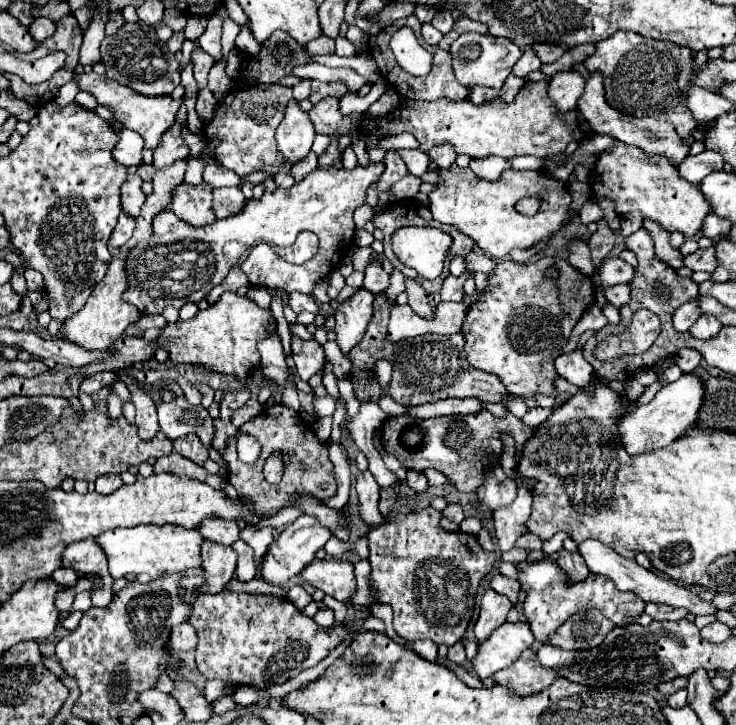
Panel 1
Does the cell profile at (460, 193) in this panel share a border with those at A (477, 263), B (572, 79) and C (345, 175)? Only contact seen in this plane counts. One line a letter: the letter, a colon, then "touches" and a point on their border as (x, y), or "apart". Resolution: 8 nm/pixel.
A: touches (490, 256)
B: apart
C: apart

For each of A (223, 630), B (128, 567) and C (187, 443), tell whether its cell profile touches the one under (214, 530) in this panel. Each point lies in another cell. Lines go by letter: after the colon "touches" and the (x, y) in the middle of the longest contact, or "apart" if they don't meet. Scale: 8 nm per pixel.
A: apart
B: touches (201, 534)
C: apart

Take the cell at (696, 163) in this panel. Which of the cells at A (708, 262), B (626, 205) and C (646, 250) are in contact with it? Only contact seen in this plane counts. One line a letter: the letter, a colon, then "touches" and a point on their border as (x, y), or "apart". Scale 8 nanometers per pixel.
A: apart
B: touches (685, 179)
C: apart

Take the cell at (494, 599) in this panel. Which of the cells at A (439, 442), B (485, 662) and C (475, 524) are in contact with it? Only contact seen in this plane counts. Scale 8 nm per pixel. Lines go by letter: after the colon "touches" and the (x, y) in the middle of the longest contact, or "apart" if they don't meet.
A: apart
B: touches (493, 631)
C: apart

